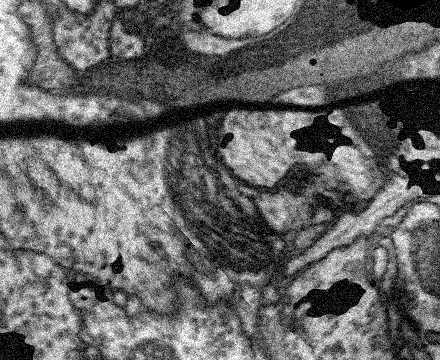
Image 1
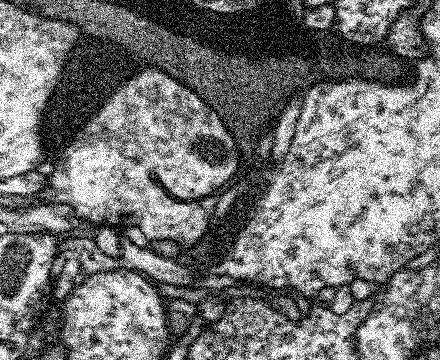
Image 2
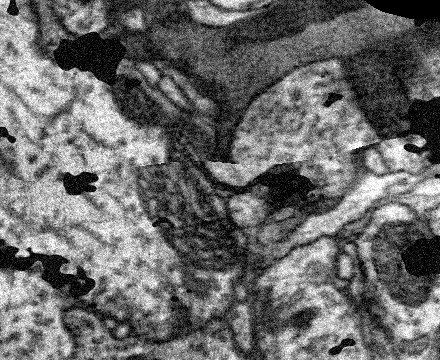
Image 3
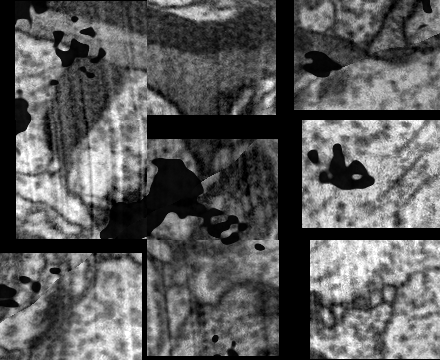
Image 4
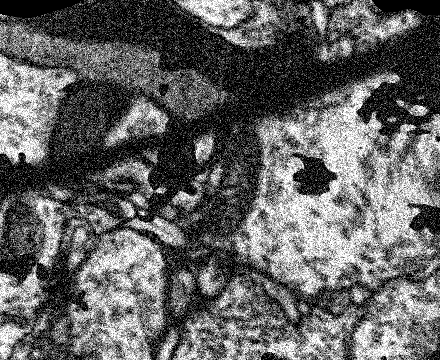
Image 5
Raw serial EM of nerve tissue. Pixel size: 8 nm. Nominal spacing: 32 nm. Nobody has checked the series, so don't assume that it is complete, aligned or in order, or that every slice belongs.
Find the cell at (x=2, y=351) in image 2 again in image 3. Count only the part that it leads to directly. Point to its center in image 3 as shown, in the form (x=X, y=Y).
(x=413, y=290)

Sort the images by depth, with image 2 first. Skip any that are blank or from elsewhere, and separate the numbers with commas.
2, 5, 4, 1, 3

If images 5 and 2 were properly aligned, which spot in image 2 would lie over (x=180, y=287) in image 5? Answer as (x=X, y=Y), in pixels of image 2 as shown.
(x=182, y=315)

